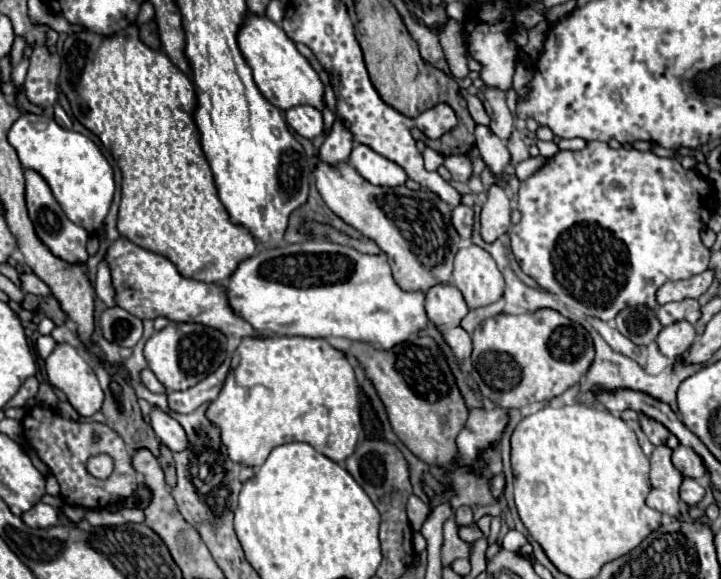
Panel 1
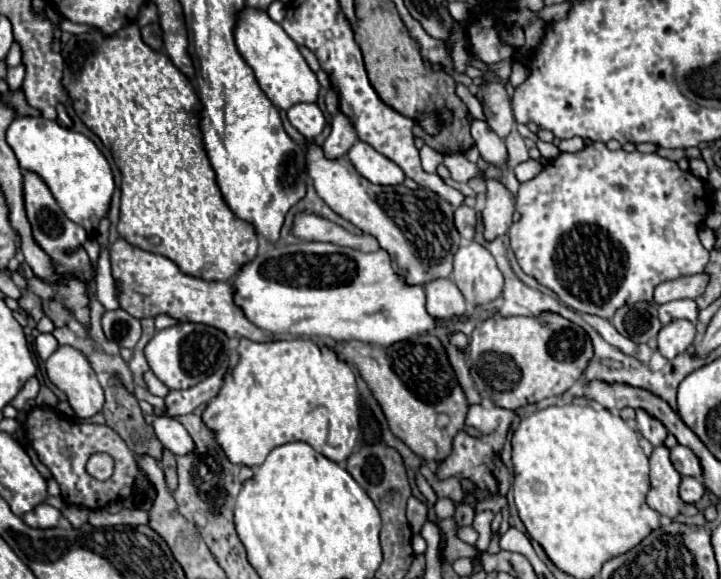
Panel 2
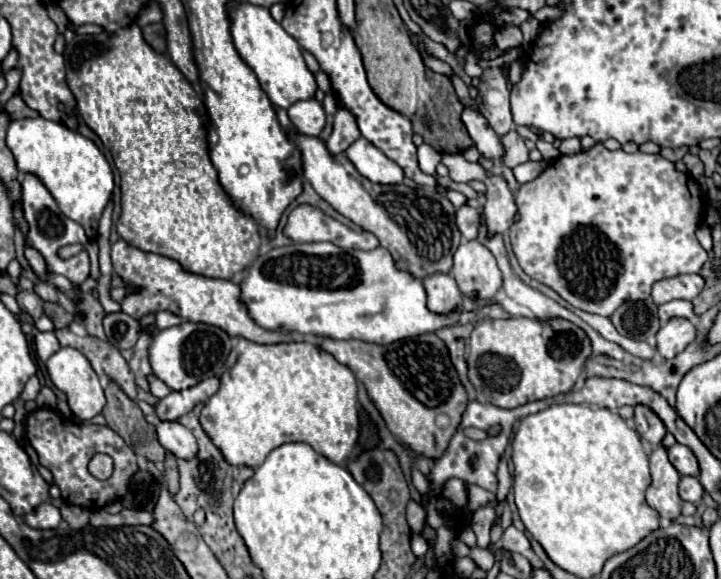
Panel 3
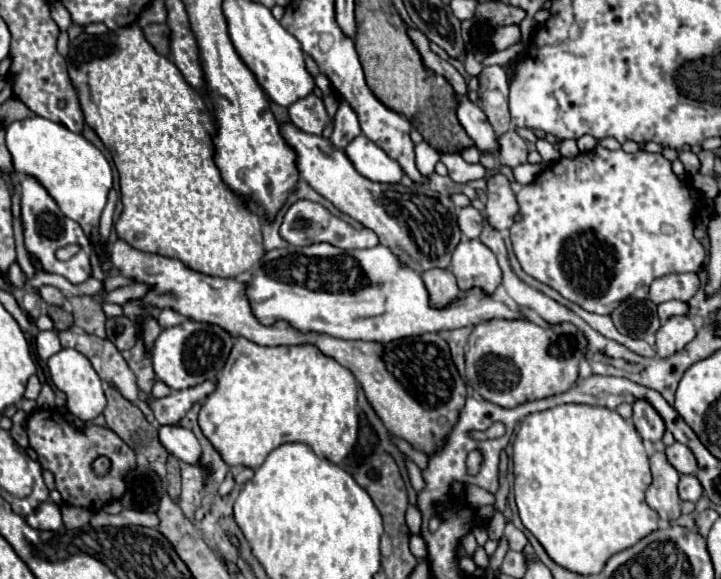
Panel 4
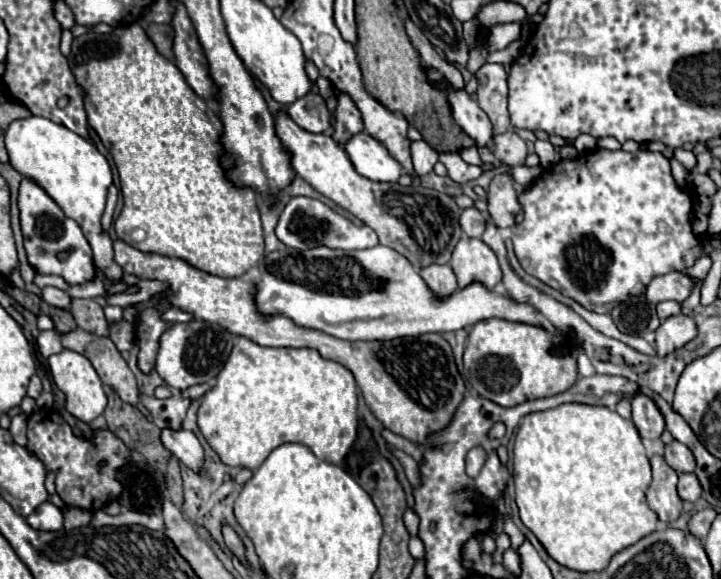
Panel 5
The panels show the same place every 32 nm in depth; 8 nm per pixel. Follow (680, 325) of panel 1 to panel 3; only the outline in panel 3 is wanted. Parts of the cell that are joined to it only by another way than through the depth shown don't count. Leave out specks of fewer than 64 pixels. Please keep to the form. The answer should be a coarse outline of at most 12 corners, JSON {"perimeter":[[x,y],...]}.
{"perimeter":[[672,318],[656,334],[666,360],[696,338],[686,318]]}

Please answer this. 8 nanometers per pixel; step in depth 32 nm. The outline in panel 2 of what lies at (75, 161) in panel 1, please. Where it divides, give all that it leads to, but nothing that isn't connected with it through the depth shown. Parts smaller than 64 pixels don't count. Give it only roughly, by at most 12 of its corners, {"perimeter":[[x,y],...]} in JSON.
{"perimeter":[[16,118],[6,140],[64,214],[96,236],[116,188],[84,134]]}

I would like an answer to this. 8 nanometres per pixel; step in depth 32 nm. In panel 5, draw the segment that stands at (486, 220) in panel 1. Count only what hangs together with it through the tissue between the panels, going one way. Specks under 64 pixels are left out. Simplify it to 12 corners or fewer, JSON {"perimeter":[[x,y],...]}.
{"perimeter":[[508,174],[488,188],[488,212],[498,228],[510,228],[520,212]]}

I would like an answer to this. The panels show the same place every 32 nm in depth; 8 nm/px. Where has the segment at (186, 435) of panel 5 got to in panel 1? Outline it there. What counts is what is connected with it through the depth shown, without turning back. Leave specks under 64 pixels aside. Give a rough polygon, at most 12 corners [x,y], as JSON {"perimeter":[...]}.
{"perimeter":[[158,406],[150,410],[156,436],[172,452],[184,450],[184,428]]}

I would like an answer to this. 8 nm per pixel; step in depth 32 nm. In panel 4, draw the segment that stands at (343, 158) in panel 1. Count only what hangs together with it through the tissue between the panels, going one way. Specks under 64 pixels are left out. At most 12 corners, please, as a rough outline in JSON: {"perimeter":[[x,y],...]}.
{"perimeter":[[342,100],[334,116],[330,144],[344,150],[360,124],[354,110]]}

